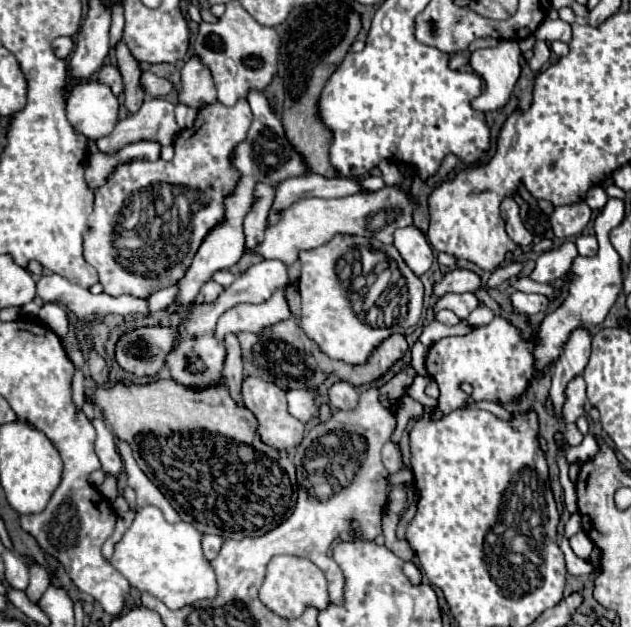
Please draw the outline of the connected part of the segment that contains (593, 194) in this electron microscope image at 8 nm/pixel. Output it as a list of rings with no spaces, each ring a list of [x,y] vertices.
[[[596,186],[596,188],[590,188],[590,190],[588,190],[586,200],[598,200],[598,204],[590,204],[590,208],[592,208],[592,210],[596,210],[596,208],[600,210],[600,208],[604,208],[604,204],[608,202],[608,196],[606,196],[604,188]]]

